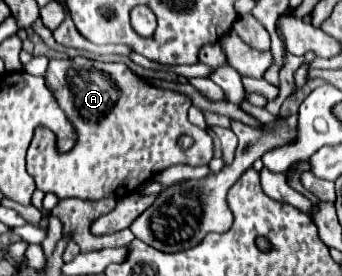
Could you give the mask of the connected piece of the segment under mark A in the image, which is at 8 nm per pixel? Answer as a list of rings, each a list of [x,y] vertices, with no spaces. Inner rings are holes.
[[[88,58],[50,60],[44,80],[46,80],[46,86],[52,90],[58,106],[76,124],[76,130],[80,136],[76,146],[66,154],[58,154],[54,150],[54,134],[44,126],[36,128],[34,138],[30,142],[28,156],[26,156],[28,174],[34,178],[38,190],[52,192],[58,196],[58,200],[64,200],[64,198],[100,200],[106,196],[112,196],[118,200],[128,194],[134,194],[152,176],[156,176],[158,172],[162,172],[172,164],[206,166],[212,158],[212,138],[208,136],[206,130],[200,130],[198,126],[188,122],[186,112],[192,106],[192,100],[186,94],[160,90],[156,86],[146,84],[122,62],[104,64]],[[180,136],[190,136],[194,144],[182,150],[182,146],[178,144]]]

